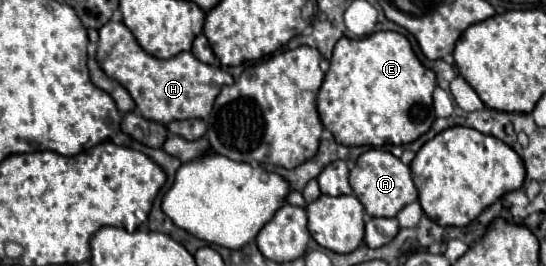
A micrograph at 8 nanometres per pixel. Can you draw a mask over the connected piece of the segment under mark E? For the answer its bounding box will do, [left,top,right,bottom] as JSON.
[317,31,435,147]

